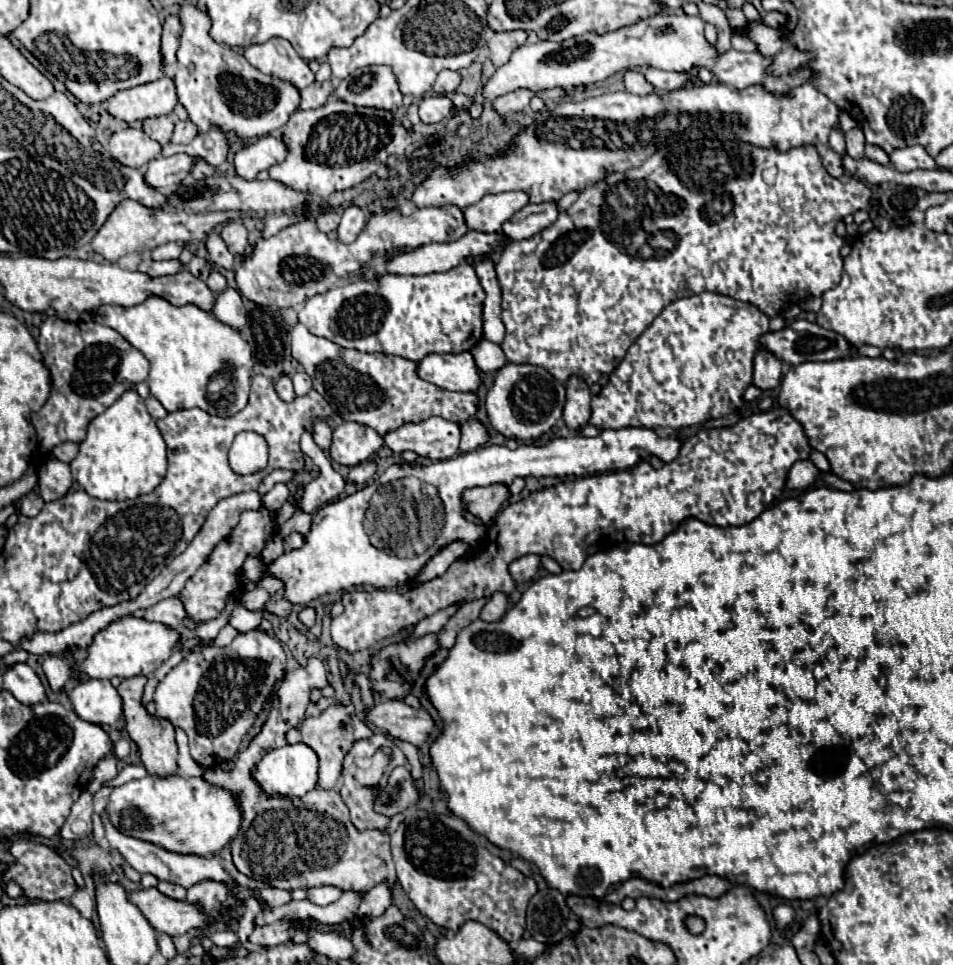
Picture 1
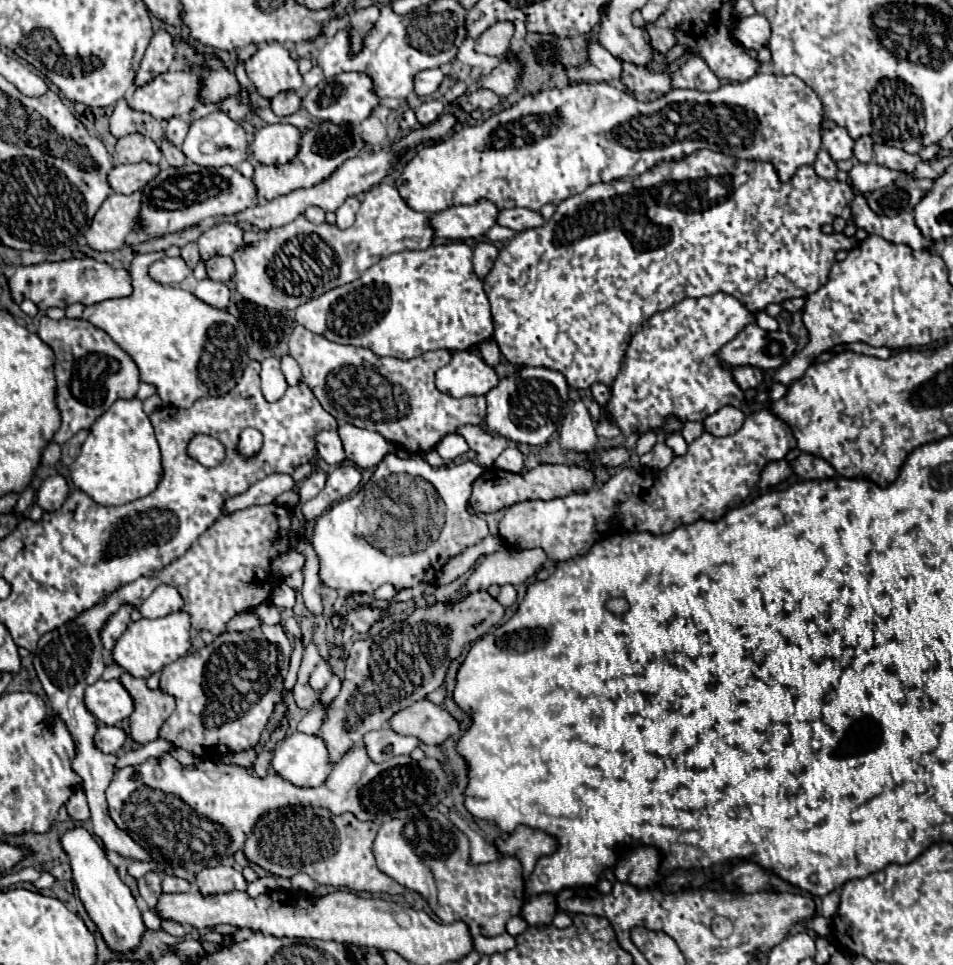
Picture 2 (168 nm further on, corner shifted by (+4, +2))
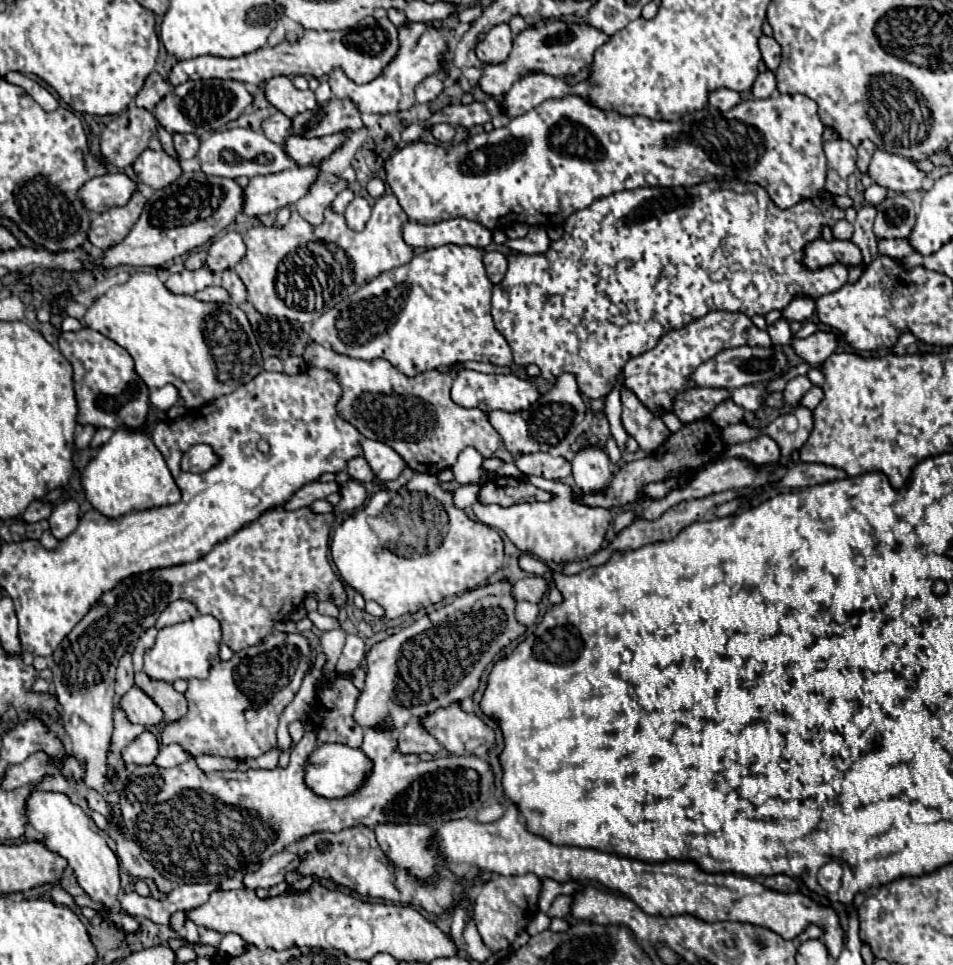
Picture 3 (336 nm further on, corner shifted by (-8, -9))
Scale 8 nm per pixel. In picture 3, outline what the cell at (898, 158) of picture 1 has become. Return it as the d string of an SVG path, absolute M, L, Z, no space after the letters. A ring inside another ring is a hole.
M876 149L866 171L874 183L896 193L910 193L922 187L926 173L922 173L910 159Z

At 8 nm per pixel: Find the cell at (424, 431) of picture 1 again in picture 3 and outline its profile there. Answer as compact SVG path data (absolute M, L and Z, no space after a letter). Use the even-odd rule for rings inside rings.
M532 453L532 455L522 455L514 459L516 467L526 475L538 475L544 479L564 479L572 473L570 461L564 457L552 457L548 453Z

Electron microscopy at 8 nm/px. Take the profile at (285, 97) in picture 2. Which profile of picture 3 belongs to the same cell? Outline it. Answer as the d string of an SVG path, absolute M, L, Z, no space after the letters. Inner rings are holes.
M276 113L262 121L262 131L270 141L282 143L284 137L290 133L290 119L284 113Z

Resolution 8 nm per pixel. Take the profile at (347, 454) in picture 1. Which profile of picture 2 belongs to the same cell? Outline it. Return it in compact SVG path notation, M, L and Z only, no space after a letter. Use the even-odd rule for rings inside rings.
M340 424L338 434L346 452L346 460L354 462L358 468L374 468L388 452L396 450L396 446L386 442L386 438L382 438L378 432L370 432L354 424Z

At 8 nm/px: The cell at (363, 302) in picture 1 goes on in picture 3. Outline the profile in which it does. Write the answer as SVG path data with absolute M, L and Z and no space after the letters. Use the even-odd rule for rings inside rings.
M440 245L416 253L406 265L380 273L376 279L360 287L356 293L334 305L318 321L312 323L312 341L336 353L356 359L386 359L404 375L418 375L440 369L456 361L486 361L492 365L512 365L512 353L506 339L494 329L490 317L492 283L482 265L482 249L468 245Z

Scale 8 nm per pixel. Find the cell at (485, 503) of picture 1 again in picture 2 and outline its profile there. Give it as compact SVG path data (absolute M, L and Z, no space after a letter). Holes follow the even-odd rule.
M542 464L534 470L524 470L520 474L512 474L500 468L486 468L482 472L482 478L478 478L472 486L472 496L470 496L470 506L476 512L496 512L504 506L512 506L516 502L524 500L550 500L556 496L566 496L570 492L578 490L588 490L594 484L594 474L586 468L578 466L556 466L556 464Z

